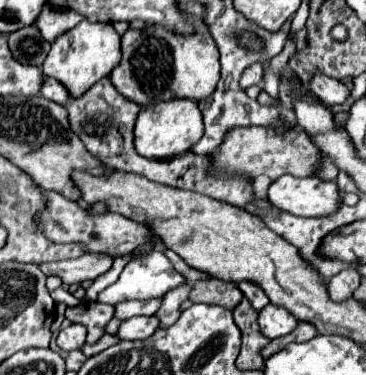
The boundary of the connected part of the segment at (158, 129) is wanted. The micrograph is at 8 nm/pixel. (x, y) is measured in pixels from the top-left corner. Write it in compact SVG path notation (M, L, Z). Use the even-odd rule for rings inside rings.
M171 101L169 105L145 105L135 123L135 149L143 157L167 159L187 153L203 133L203 121L197 101Z

